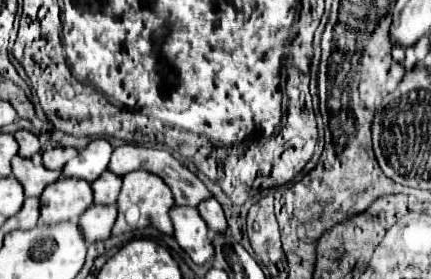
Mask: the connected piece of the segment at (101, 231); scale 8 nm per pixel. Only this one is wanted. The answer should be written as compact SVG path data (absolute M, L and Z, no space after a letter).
M89 205L89 209L79 217L79 229L87 243L103 241L111 235L113 221L117 217L115 205Z

